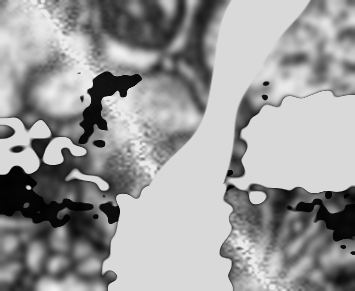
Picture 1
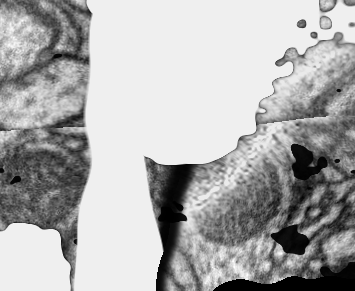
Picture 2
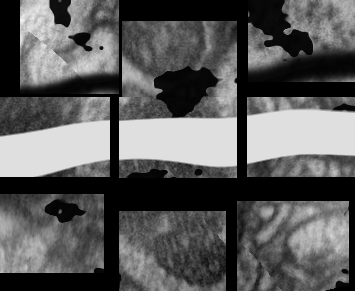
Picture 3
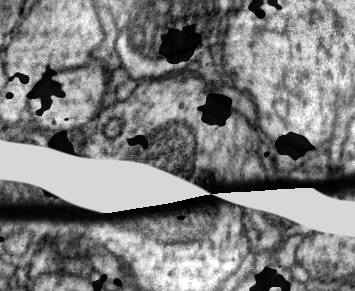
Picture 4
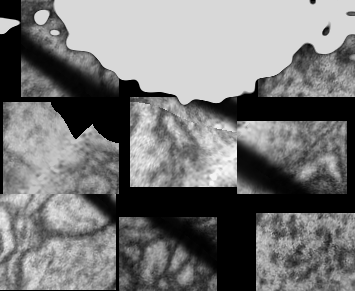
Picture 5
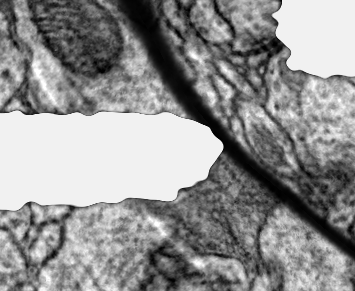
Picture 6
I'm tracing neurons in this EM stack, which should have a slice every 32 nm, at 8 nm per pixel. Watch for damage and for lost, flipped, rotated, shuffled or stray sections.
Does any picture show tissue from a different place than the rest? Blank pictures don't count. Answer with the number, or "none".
6

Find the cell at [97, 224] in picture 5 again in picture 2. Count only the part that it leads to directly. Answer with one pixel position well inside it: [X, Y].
[27, 104]

